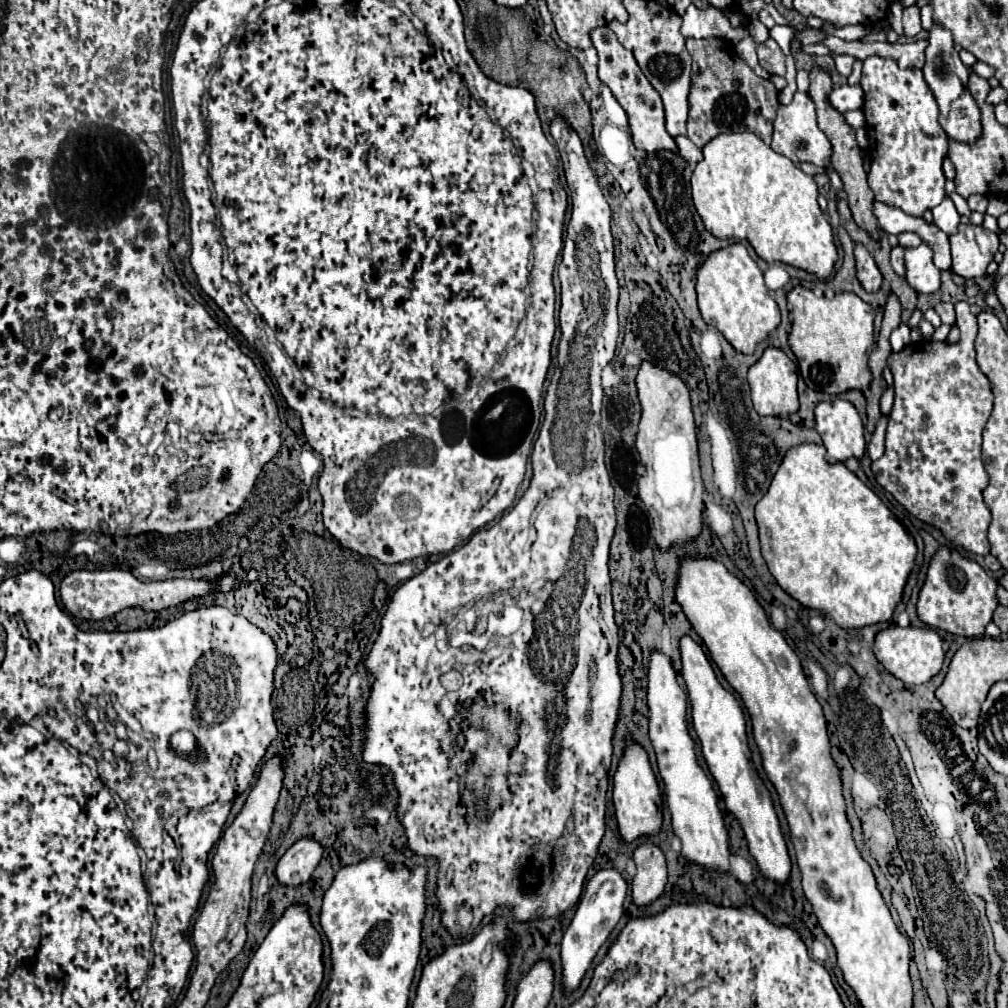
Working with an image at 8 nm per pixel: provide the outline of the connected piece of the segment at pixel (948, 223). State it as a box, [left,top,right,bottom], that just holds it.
[931,195,961,235]

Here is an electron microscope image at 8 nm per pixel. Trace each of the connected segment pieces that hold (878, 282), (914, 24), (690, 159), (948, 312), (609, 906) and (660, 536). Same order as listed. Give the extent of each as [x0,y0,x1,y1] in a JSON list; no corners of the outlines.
[[855,245,883,293],[903,3,921,37],[675,137,703,165],[935,303,955,325],[561,869,627,995],[635,359,703,549]]

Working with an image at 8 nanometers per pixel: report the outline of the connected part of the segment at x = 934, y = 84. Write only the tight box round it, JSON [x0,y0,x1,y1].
[923,27,983,143]

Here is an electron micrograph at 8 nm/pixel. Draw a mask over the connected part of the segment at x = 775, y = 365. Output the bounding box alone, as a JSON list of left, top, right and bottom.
[747,347,799,417]

